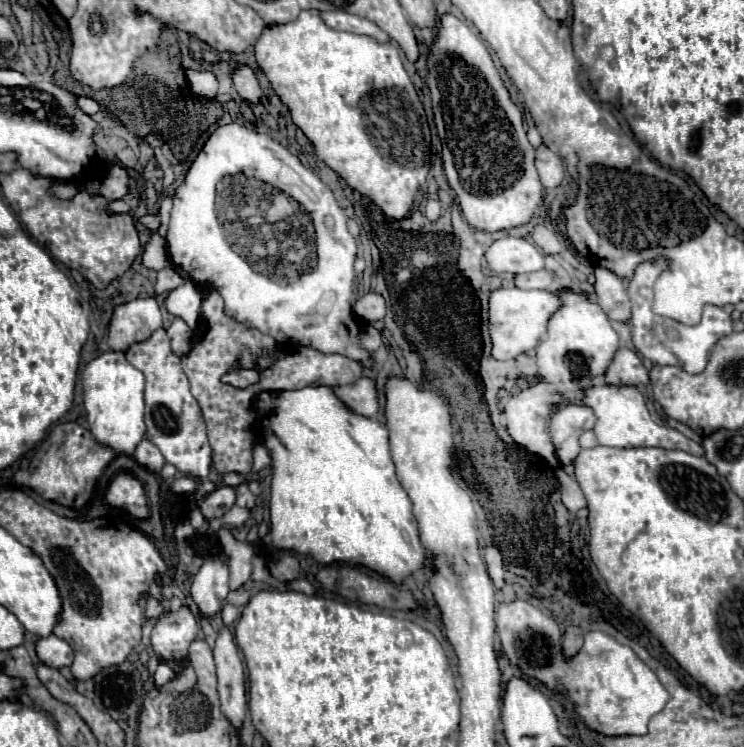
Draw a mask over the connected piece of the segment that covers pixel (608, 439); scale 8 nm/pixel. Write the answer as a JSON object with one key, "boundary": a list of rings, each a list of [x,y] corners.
{"boundary":[[[610,384],[588,386],[584,390],[582,404],[590,406],[594,410],[594,416],[596,416],[594,432],[596,432],[598,444],[620,446],[620,448],[660,446],[666,450],[686,450],[690,454],[704,454],[704,450],[698,442],[686,438],[684,434],[680,434],[678,430],[674,430],[670,426],[656,424],[646,408],[644,396],[640,394],[640,390],[636,386],[610,386]]]}

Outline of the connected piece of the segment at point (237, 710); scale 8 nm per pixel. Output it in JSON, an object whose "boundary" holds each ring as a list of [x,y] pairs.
{"boundary":[[[222,626],[218,632],[214,660],[218,670],[218,694],[222,712],[234,726],[242,726],[246,714],[244,668],[228,626]]]}

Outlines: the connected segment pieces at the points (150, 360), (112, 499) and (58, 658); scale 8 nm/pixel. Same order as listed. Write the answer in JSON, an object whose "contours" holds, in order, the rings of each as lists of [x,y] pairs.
{"contours":[[[[158,328],[148,340],[138,342],[126,350],[126,360],[142,370],[146,376],[144,402],[146,402],[146,436],[158,446],[166,462],[174,464],[180,472],[196,478],[206,478],[212,464],[212,450],[206,438],[206,426],[200,406],[190,394],[188,378],[182,370],[180,358],[170,348],[170,338],[164,328]]],[[[120,472],[112,480],[106,492],[106,502],[114,508],[128,510],[136,518],[148,518],[150,515],[144,485],[138,482],[132,474]]],[[[54,634],[40,638],[36,644],[36,652],[38,652],[40,662],[44,662],[46,666],[52,666],[52,668],[70,666],[74,660],[74,650],[70,648],[70,644]]]]}

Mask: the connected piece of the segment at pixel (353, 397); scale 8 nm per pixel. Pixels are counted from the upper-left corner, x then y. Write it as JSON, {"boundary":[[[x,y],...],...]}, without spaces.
{"boundary":[[[362,376],[362,378],[358,378],[352,384],[336,386],[334,392],[356,414],[372,418],[372,416],[376,416],[376,412],[380,408],[380,404],[378,404],[378,390],[376,390],[376,380],[374,378]]]}

